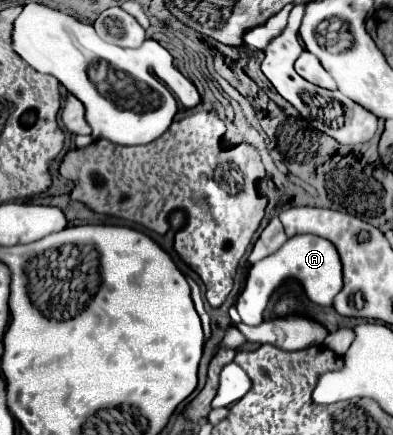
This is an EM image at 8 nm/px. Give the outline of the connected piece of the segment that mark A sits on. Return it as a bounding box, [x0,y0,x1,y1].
[237,235,343,325]

